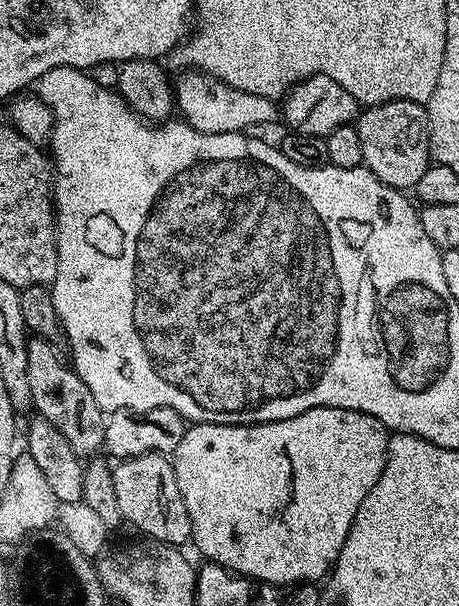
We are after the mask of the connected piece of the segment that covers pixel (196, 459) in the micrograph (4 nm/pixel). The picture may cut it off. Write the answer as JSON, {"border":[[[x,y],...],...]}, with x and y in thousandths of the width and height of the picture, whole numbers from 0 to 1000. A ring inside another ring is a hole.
{"border":[[[680,673],[643,690],[593,693],[588,700],[420,700],[405,705],[399,729],[390,729],[386,741],[373,748],[373,757],[381,789],[390,795],[390,815],[399,815],[399,835],[407,835],[407,848],[416,855],[418,903],[429,903],[458,931],[475,931],[514,949],[597,967],[647,967],[658,960],[691,960],[697,950],[715,952],[747,908],[747,894],[756,894],[765,861],[791,822],[808,815],[817,795],[826,795],[834,782],[850,718],[839,700],[808,683],[754,673]]]}

